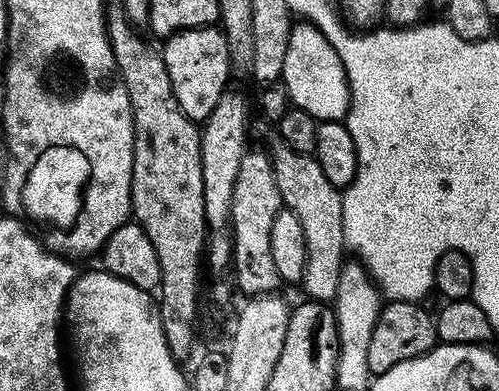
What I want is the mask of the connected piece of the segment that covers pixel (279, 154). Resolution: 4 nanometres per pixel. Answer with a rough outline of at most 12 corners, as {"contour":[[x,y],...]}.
{"contour":[[273,149],[285,211],[304,226],[300,287],[333,301],[348,249],[342,192],[313,155]]}

